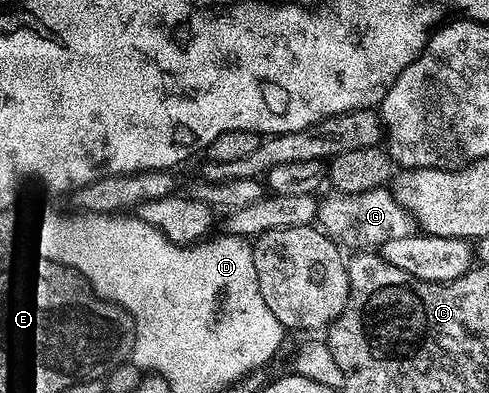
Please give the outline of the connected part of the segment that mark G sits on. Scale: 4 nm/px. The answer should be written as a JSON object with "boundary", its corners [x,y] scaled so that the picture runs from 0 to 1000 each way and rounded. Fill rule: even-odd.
{"boundary":[[[791,473],[746,483],[738,494],[677,494],[669,511],[663,506],[654,517],[648,560],[658,588],[679,611],[703,634],[726,631],[718,636],[767,636],[787,616],[836,606],[853,590],[849,552],[832,539],[820,514],[812,514],[806,486]]]}

